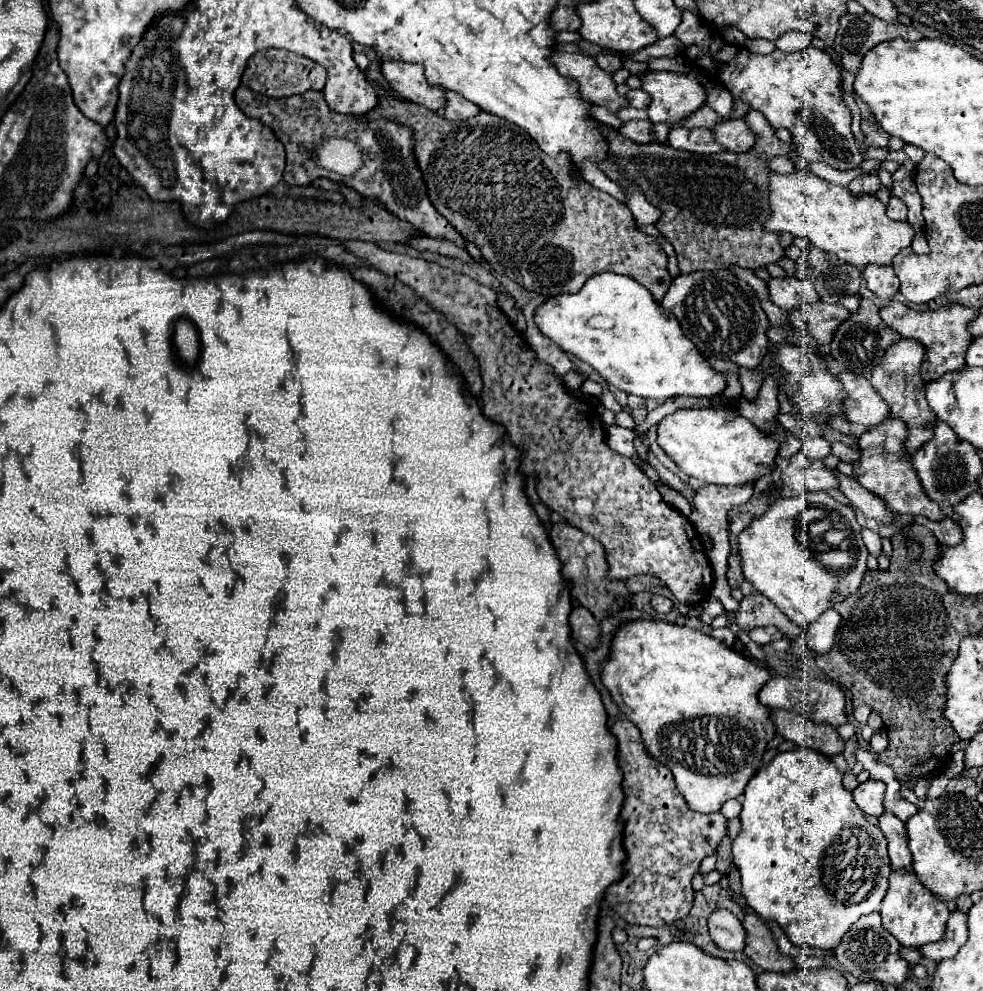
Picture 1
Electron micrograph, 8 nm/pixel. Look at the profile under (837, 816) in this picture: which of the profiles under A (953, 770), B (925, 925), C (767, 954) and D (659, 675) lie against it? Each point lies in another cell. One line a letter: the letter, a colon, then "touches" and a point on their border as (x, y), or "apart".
A: apart
B: touches (885, 891)
C: touches (761, 916)
D: touches (749, 781)

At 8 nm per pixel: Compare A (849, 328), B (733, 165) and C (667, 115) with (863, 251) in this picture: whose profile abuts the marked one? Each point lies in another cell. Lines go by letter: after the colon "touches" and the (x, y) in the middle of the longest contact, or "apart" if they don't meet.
A: apart
B: touches (769, 208)
C: apart

